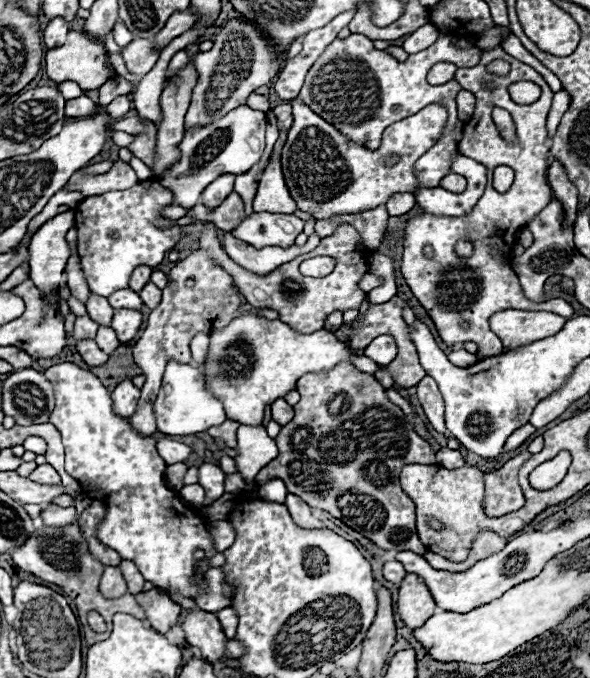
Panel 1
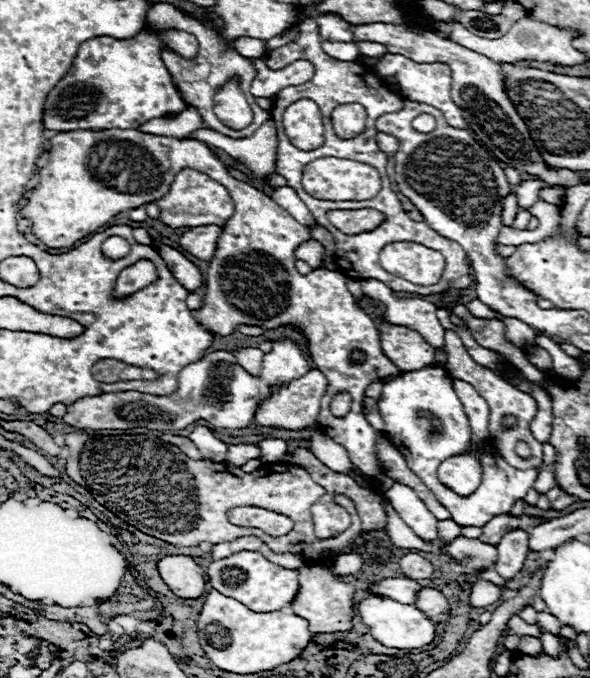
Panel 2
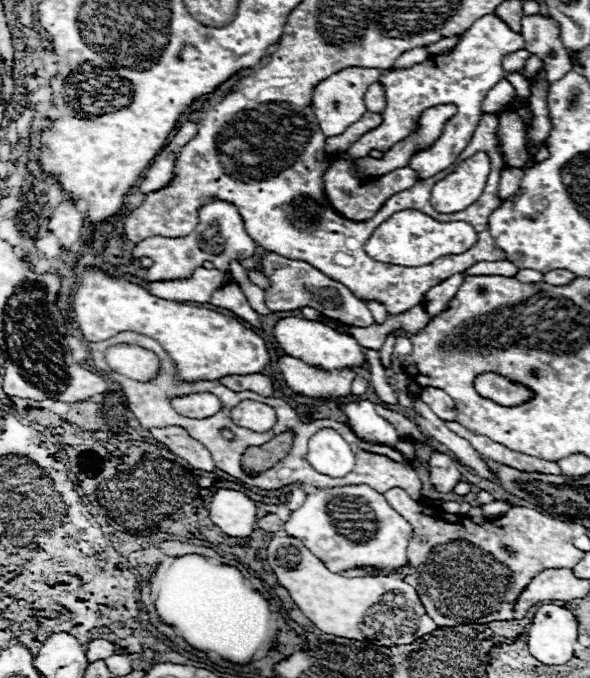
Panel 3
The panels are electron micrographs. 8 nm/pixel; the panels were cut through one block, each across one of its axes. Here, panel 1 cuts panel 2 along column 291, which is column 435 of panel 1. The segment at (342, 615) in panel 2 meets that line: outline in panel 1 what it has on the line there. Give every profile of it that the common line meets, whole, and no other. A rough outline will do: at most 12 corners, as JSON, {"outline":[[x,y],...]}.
{"outline":[[406,574],[396,606],[408,628],[420,628],[436,610],[426,584]]}

